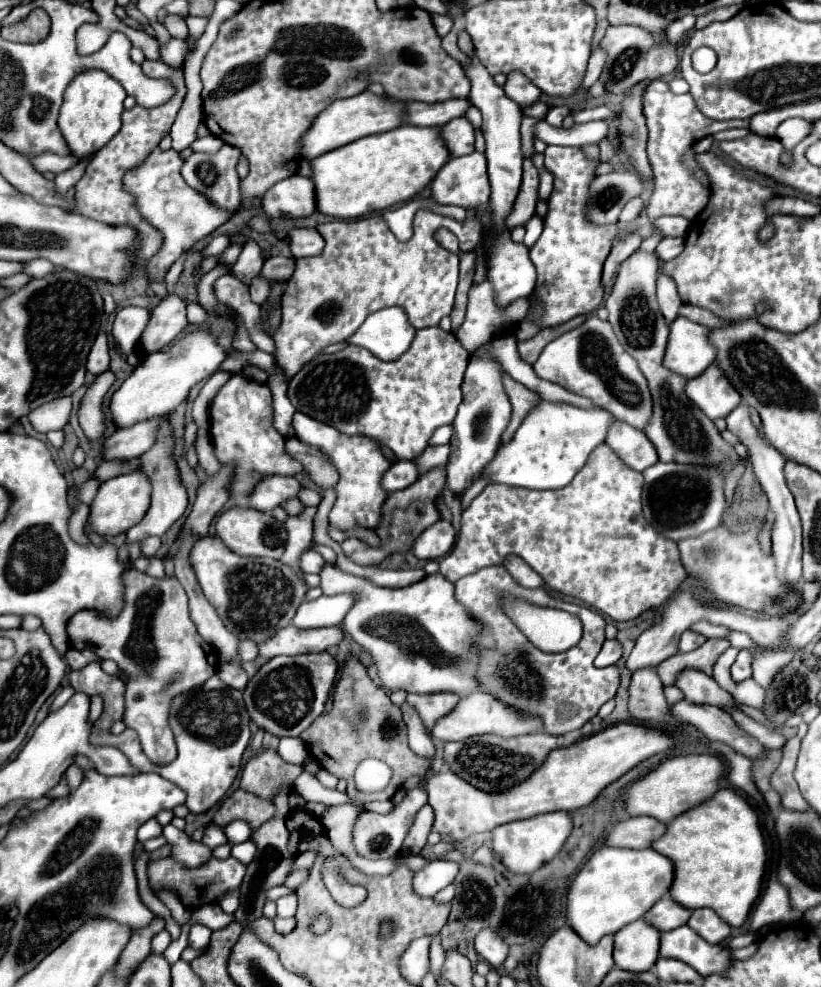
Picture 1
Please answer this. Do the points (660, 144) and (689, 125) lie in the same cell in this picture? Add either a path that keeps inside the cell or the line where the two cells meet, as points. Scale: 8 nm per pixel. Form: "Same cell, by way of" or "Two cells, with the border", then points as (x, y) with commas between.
Same cell, by way of (673, 127)

